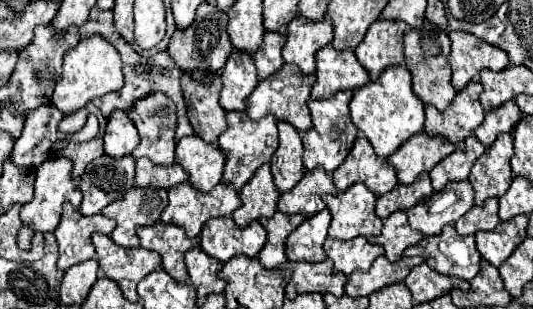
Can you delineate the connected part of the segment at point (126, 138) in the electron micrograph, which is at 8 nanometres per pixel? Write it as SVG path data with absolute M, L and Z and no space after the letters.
M115 111L109 117L105 129L105 155L119 159L131 155L137 145L139 145L139 135L133 121L127 117L127 113Z

